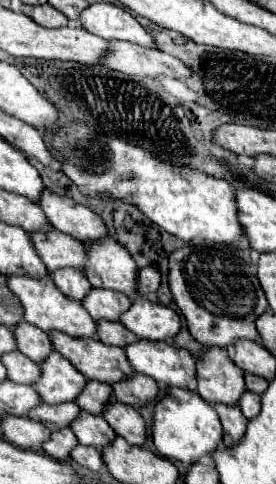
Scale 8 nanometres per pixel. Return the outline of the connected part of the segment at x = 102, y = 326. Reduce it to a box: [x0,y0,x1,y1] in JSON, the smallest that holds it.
[96,319,138,347]

